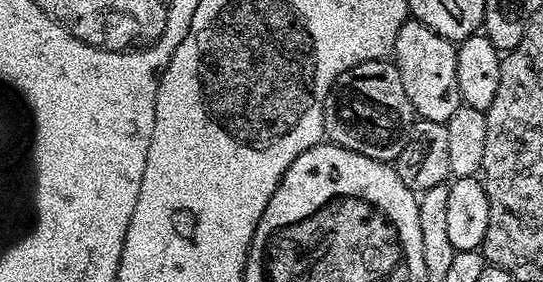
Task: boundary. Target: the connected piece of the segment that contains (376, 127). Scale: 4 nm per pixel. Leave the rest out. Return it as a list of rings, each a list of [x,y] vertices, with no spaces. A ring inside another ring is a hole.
[[[380,58],[359,64],[347,72],[343,72],[335,80],[325,98],[323,108],[323,124],[325,138],[334,146],[342,146],[351,152],[359,152],[359,156],[367,156],[371,160],[379,160],[390,164],[396,163],[399,152],[409,139],[409,130],[415,121],[413,105],[407,100],[407,91],[403,88],[403,80],[399,80],[399,72],[392,61]]]

